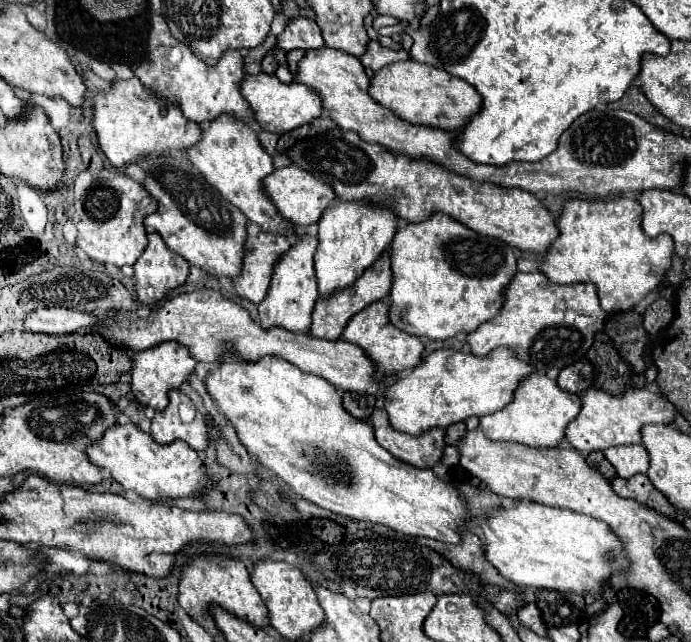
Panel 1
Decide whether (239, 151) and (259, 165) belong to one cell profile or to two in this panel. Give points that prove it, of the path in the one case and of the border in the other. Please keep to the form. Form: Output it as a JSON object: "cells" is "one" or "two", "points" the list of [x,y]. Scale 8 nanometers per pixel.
{"cells":"one","points":[[247,147],[257,166]]}

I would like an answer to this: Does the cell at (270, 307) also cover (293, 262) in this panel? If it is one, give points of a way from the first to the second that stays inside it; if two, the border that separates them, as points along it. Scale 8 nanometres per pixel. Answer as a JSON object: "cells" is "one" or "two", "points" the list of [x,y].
{"cells":"one","points":[[283,284]]}

